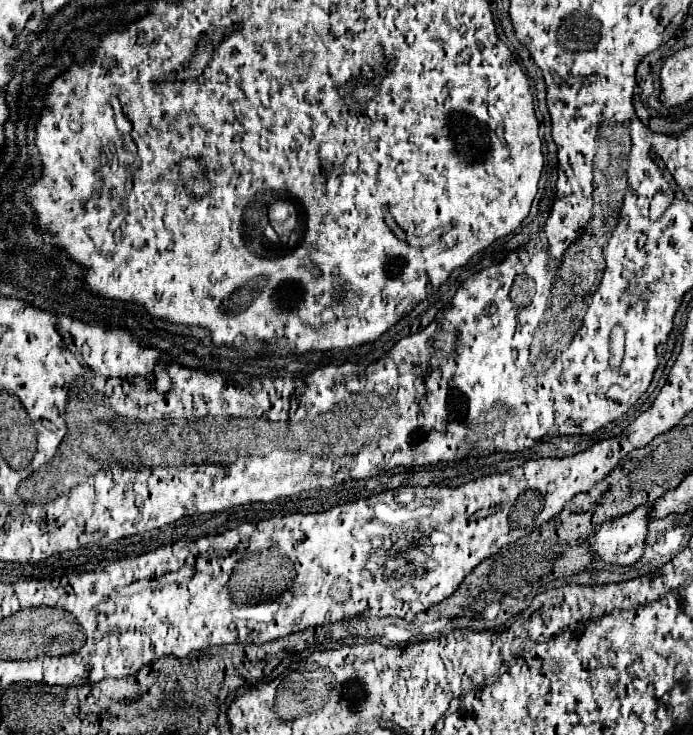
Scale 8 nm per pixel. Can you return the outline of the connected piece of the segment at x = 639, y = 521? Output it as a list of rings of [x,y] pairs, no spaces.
[[[639,506],[631,514],[613,518],[593,528],[593,532],[579,540],[587,544],[593,558],[613,564],[613,566],[629,566],[641,558],[645,536],[647,536],[647,520],[651,506]]]

